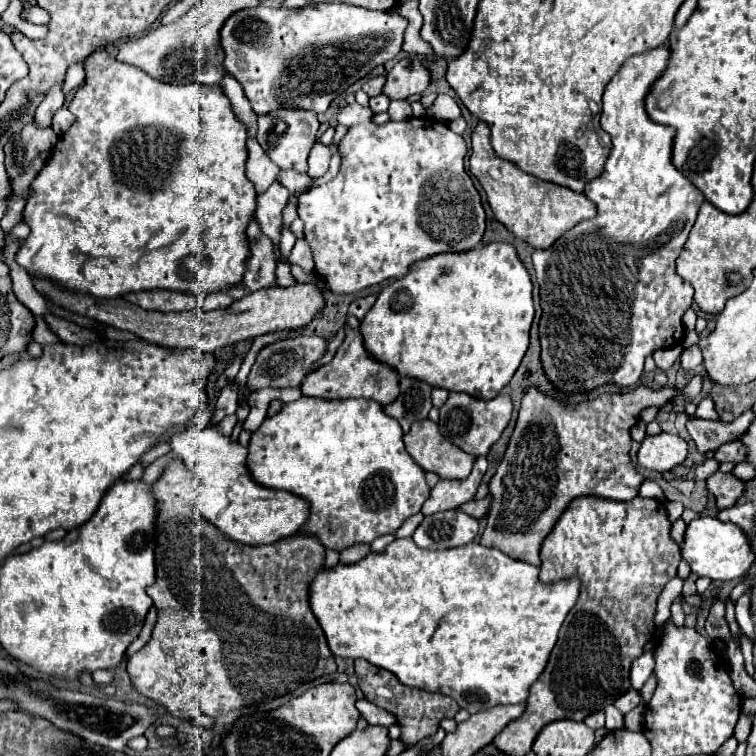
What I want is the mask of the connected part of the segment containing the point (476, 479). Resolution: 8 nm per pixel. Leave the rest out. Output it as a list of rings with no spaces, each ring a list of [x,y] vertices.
[[[481,456],[475,460],[475,466],[465,480],[439,480],[435,484],[435,488],[431,490],[431,496],[423,504],[421,512],[425,516],[429,516],[429,514],[441,512],[441,510],[455,510],[461,504],[473,500],[485,470],[487,470],[487,458]]]

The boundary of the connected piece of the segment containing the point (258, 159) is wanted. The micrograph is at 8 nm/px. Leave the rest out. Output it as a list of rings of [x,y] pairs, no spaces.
[[[255,138],[247,140],[247,150],[249,150],[249,158],[245,164],[245,174],[255,184],[257,194],[261,194],[261,192],[265,192],[265,188],[269,184],[275,182],[279,168],[267,158],[267,154],[261,150],[261,146]]]

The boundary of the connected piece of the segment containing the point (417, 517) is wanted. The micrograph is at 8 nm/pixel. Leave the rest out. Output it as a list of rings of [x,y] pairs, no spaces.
[[[419,512],[419,514],[413,514],[411,518],[408,518],[402,526],[395,533],[396,538],[405,538],[411,537],[411,534],[415,532],[415,528],[421,524],[421,520],[423,520],[423,514]]]

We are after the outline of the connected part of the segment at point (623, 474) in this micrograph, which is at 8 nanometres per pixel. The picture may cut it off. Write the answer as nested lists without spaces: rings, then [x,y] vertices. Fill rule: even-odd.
[[[694,376],[684,389],[661,388],[651,390],[647,386],[639,386],[633,392],[625,394],[601,394],[595,400],[579,402],[579,404],[565,404],[549,398],[545,392],[541,392],[537,386],[527,386],[521,408],[517,416],[517,424],[511,432],[507,450],[497,466],[495,476],[489,482],[489,490],[493,494],[493,506],[487,518],[485,532],[481,534],[483,546],[501,548],[505,554],[509,554],[515,560],[525,560],[533,566],[539,566],[539,546],[557,522],[557,518],[563,514],[563,510],[569,506],[569,502],[577,496],[605,496],[611,500],[633,500],[639,494],[639,486],[643,484],[643,476],[635,470],[629,450],[631,450],[631,428],[639,422],[639,414],[643,408],[649,408],[653,404],[667,404],[673,397],[683,393],[694,398],[701,391],[703,378]]]

